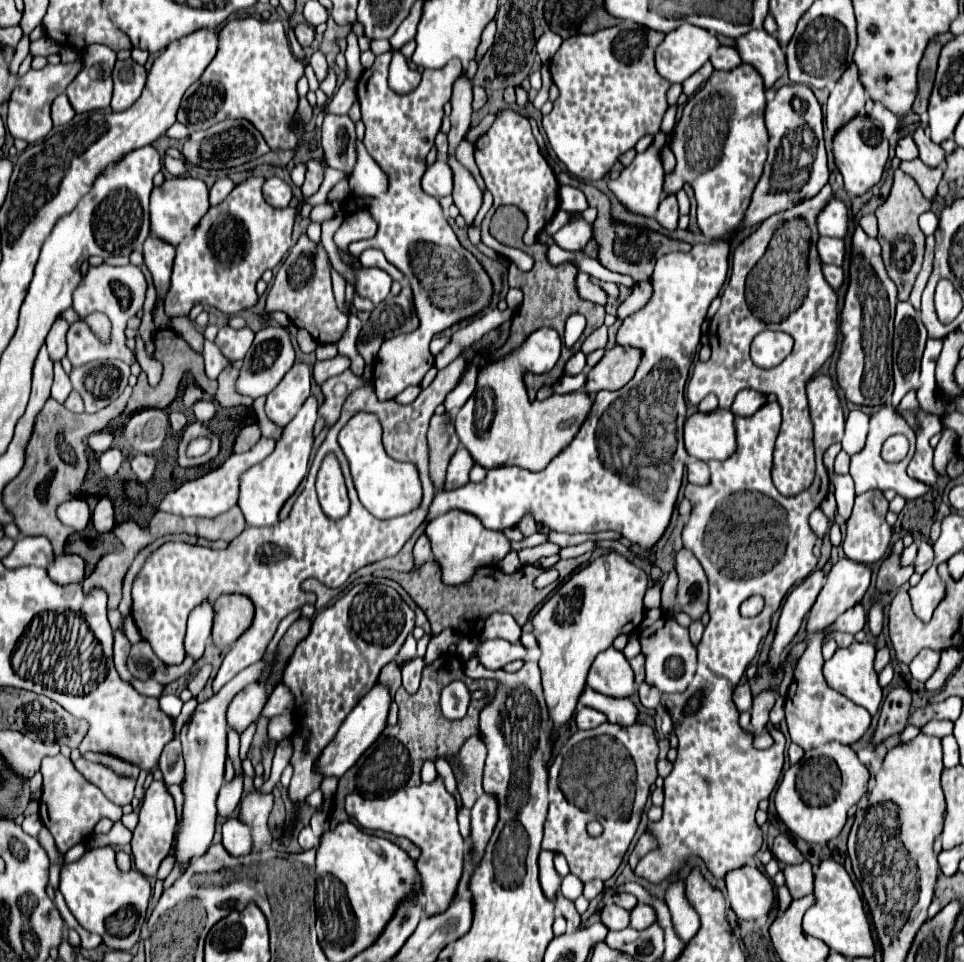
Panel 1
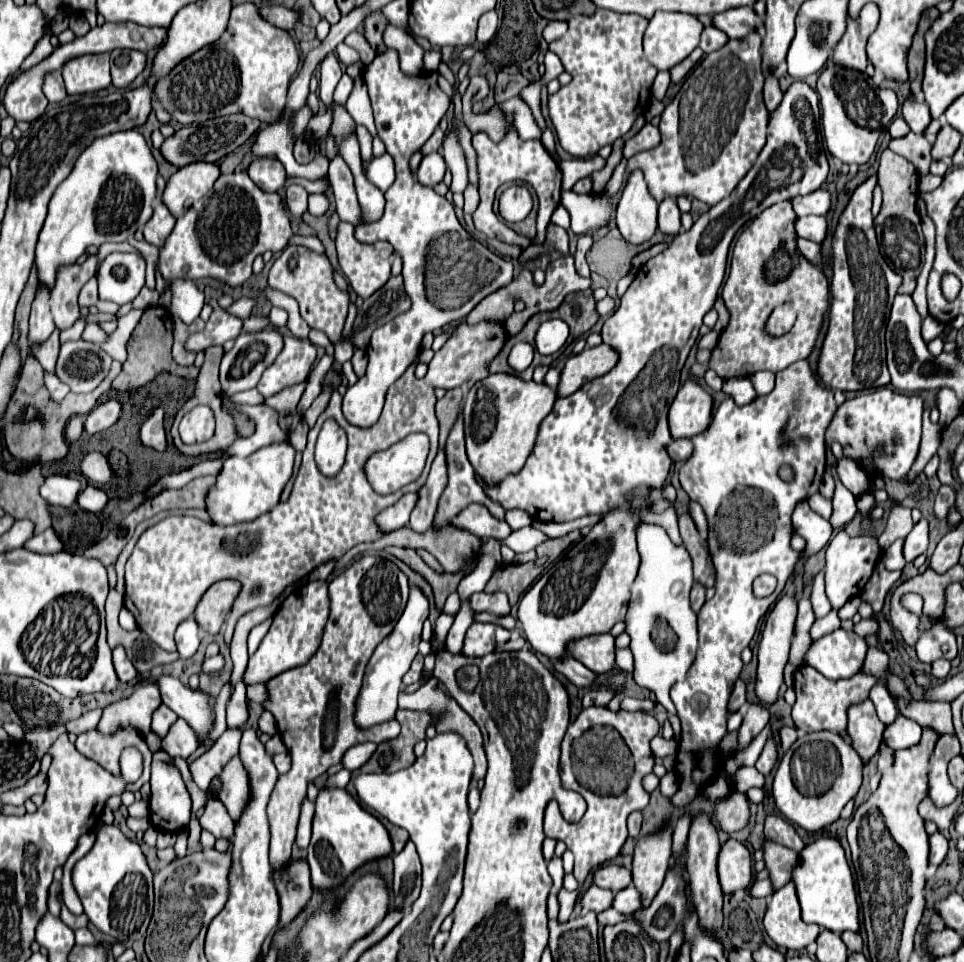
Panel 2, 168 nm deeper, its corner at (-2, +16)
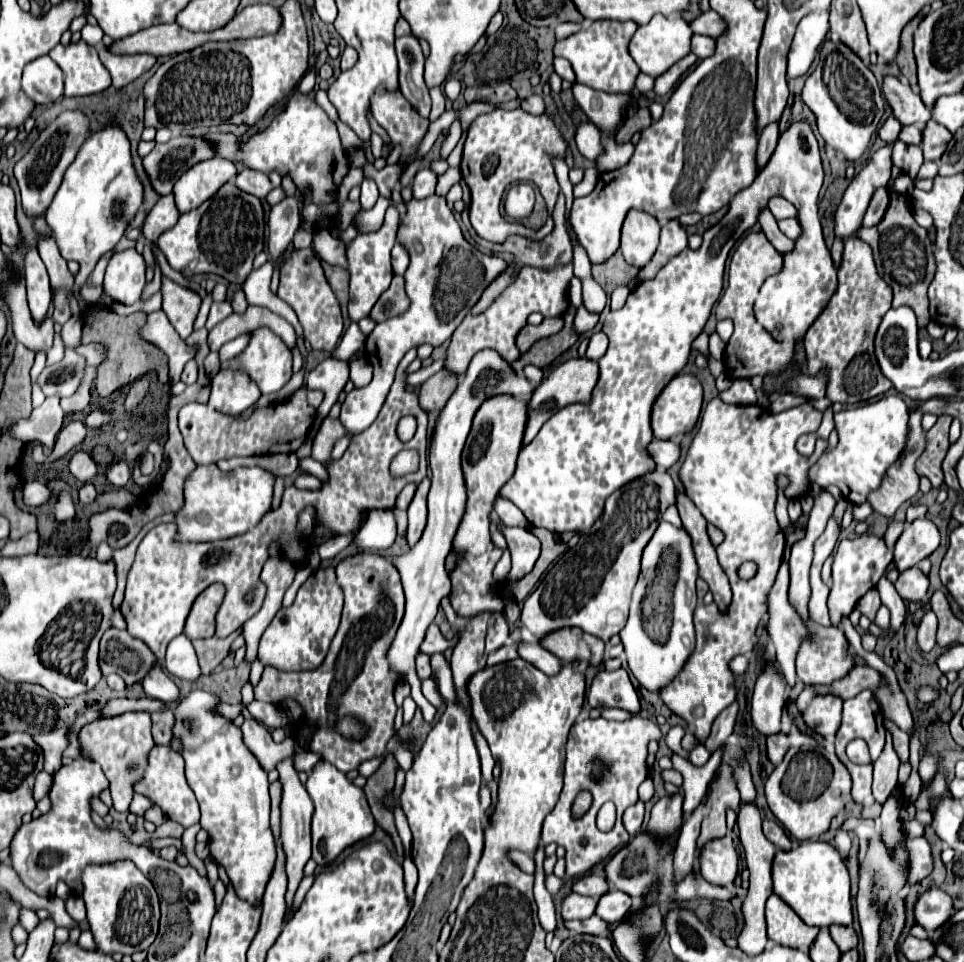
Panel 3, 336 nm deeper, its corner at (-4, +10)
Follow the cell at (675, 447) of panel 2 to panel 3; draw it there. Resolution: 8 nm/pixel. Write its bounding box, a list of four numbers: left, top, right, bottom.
[648,440,680,470]

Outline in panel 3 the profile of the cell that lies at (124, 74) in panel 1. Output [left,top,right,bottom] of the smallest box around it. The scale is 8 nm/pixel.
[98,46,156,88]

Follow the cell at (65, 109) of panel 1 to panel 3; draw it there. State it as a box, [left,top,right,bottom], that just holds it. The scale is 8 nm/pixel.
[22,56,64,104]

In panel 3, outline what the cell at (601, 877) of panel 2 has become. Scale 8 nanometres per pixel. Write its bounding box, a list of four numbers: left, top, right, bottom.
[572,874,608,898]

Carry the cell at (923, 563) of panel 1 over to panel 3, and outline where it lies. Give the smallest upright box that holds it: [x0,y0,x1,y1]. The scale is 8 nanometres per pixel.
[894,518,940,572]

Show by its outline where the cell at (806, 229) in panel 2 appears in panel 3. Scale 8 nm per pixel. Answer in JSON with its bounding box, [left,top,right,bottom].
[778,218,802,240]

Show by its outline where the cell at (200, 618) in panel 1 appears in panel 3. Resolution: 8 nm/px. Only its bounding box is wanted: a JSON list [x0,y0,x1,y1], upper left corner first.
[164,634,200,680]

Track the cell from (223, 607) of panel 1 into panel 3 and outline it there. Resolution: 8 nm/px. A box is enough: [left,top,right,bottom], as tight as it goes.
[184,584,224,640]

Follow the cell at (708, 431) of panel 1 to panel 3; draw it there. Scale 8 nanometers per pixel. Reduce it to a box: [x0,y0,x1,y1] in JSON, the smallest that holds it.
[652,374,702,438]

